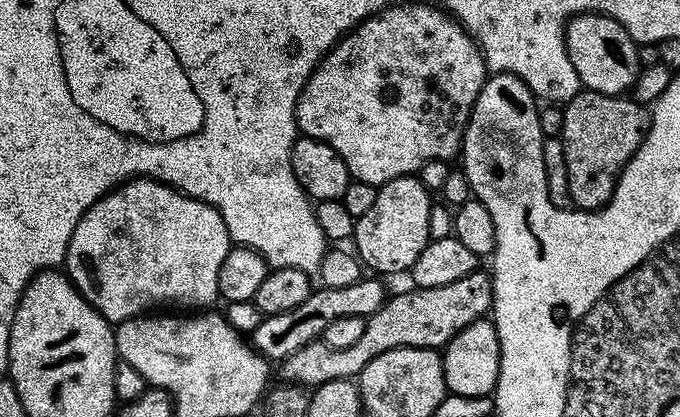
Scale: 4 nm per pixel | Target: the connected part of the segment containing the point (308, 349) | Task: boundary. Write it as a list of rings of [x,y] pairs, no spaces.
[[[477,270],[466,274],[466,278],[458,278],[458,282],[450,282],[446,286],[430,286],[429,288],[409,287],[409,292],[389,295],[372,316],[366,319],[366,330],[362,330],[358,342],[345,348],[335,348],[323,338],[302,346],[302,350],[294,350],[290,358],[279,361],[279,379],[289,384],[303,384],[315,390],[321,384],[335,380],[352,380],[366,370],[369,362],[374,362],[378,354],[386,354],[386,350],[399,348],[434,348],[443,349],[466,326],[485,319],[492,311],[494,286],[492,277],[487,271]]]

